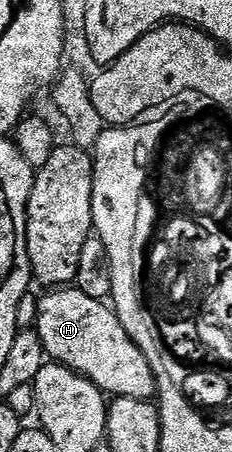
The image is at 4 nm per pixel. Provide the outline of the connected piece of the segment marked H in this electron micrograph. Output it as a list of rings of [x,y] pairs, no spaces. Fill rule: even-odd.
[[[59,286],[39,296],[37,331],[54,363],[74,368],[93,381],[108,397],[124,396],[154,401],[157,385],[153,370],[104,301],[89,298],[76,286]]]

